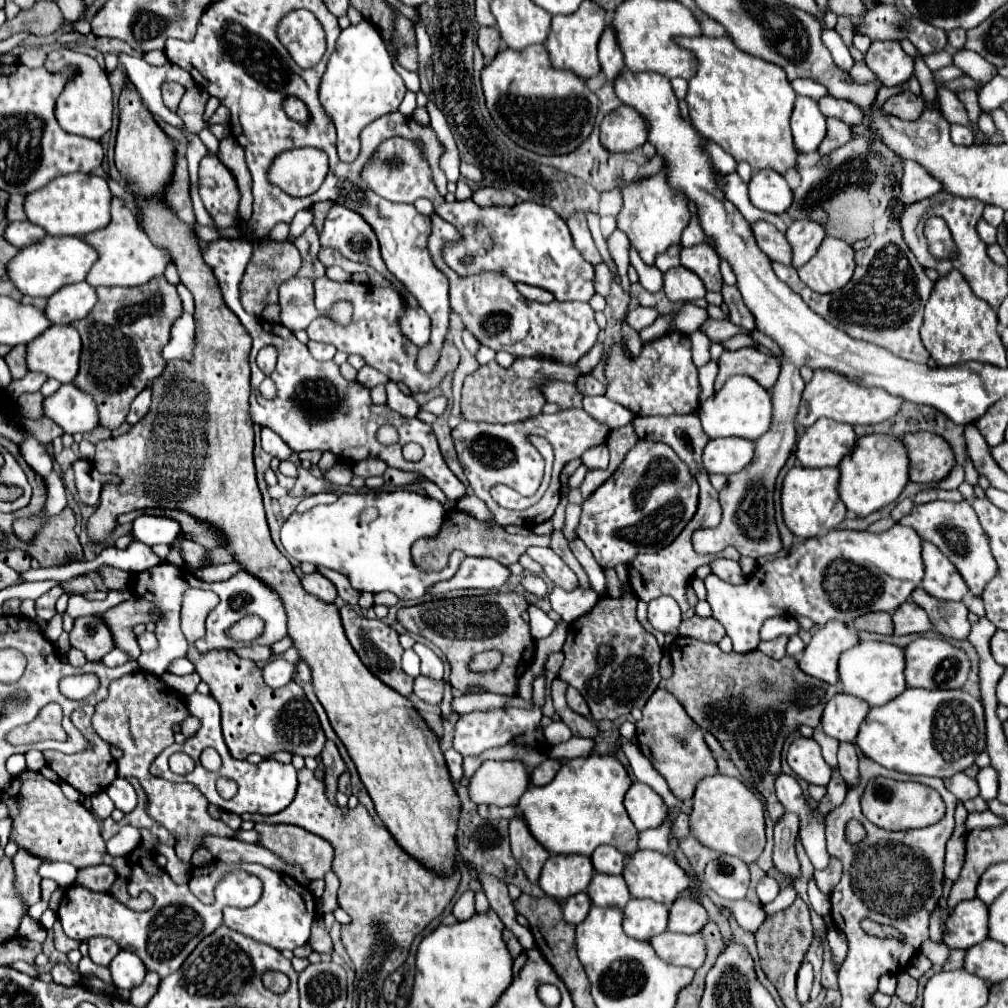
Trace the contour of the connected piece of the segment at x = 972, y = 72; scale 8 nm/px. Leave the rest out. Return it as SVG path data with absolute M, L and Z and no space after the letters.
M956 51L954 53L954 65L960 67L966 75L970 75L972 79L980 81L982 85L988 83L994 75L996 75L996 67L992 67L986 59L982 59L978 53L972 51Z

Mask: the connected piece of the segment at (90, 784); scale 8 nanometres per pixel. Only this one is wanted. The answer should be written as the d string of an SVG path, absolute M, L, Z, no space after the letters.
M82 705L80 709L76 709L70 715L74 727L88 739L90 749L84 749L74 755L66 755L60 751L44 751L44 759L46 759L48 767L52 771L56 771L58 775L64 775L64 781L68 785L72 785L76 791L80 791L84 797L92 797L92 795L104 791L116 779L116 761L110 755L110 743L100 739L100 735L96 735L96 731L92 729L92 723L90 723L92 715L94 715L94 707L90 707L90 705Z

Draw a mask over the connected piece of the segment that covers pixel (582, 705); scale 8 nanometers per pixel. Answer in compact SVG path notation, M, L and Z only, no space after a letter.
M568 687L568 691L566 691L566 701L568 701L568 707L570 707L572 711L576 711L576 713L580 713L580 715L584 715L584 717L590 717L588 705L586 705L586 701L582 699L582 695L580 695L576 689Z

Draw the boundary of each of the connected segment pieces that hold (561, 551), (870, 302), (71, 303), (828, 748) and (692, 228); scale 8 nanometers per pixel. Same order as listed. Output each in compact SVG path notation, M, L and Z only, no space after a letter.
M554 531L554 537L552 537L552 543L550 543L550 547L556 551L556 555L560 555L570 567L572 567L572 571L580 577L580 585L584 585L584 587L588 587L588 575L584 573L584 569L580 567L580 563L576 561L576 557L572 555L572 551L570 551L570 547L568 547L568 541L566 541L566 537L560 533L560 531Z
M896 221L888 223L888 231L884 235L878 235L872 239L868 249L856 251L856 269L848 285L844 285L840 291L834 291L830 295L812 293L804 283L800 281L794 267L784 267L780 263L774 263L774 273L796 291L804 303L824 317L830 325L842 329L854 339L876 343L894 355L926 363L928 351L920 341L918 329L922 325L922 313L924 305L932 291L932 281L926 277L926 271L916 263L914 255L910 253L908 245L902 239L902 231L896 225Z
M76 283L62 287L56 295L48 297L44 315L54 325L70 325L76 319L84 319L96 303L96 291L88 283Z
M816 727L816 731L814 731L814 739L818 741L818 745L822 747L822 755L824 755L824 761L832 767L832 769L836 769L838 767L838 759L836 759L836 753L838 753L838 741L836 739L832 739L832 737L828 737L820 727Z
M690 205L690 211L692 211L692 221L690 221L690 225L684 229L684 233L682 233L682 245L684 245L684 247L692 247L692 245L696 245L696 243L710 243L708 237L702 233L702 229L700 229L696 217L694 217L694 205Z

